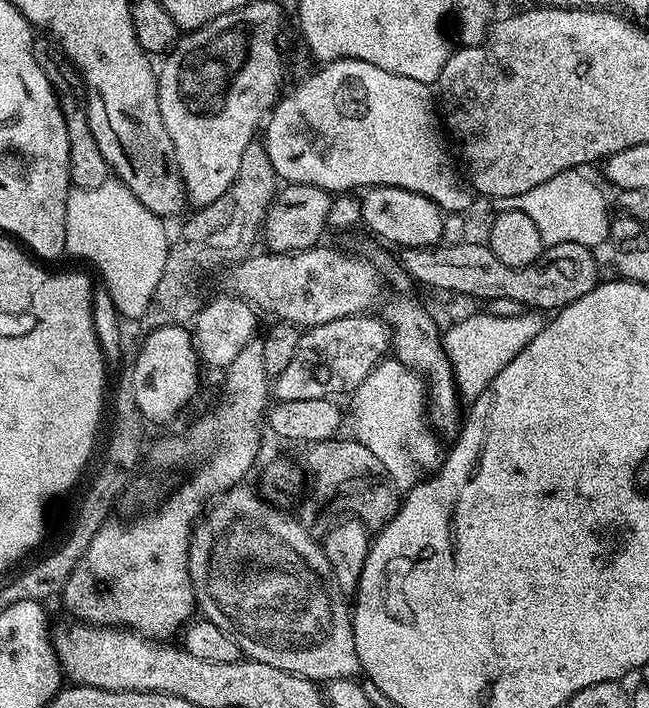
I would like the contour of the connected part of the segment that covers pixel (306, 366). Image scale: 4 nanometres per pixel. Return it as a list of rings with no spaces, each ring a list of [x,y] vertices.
[[[374,314],[348,316],[305,329],[300,335],[293,360],[273,381],[272,392],[275,399],[282,401],[325,400],[337,397],[338,394],[347,395],[354,392],[365,380],[366,374],[389,353],[392,333],[387,321],[381,317],[380,319],[374,317]]]

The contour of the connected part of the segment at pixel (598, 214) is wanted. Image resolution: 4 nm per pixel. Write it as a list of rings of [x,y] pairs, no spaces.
[[[567,168],[562,174],[542,182],[542,186],[534,186],[534,190],[526,190],[526,194],[510,197],[495,197],[493,211],[520,210],[533,219],[542,240],[547,247],[562,242],[578,242],[591,248],[598,248],[611,235],[612,214],[608,212],[608,204],[603,192],[588,178],[579,176],[574,168]]]

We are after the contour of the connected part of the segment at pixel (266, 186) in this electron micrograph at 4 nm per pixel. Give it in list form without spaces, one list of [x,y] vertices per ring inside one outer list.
[[[255,140],[246,146],[241,165],[238,166],[238,174],[226,193],[216,198],[213,203],[199,207],[183,224],[177,236],[175,233],[169,245],[166,268],[162,270],[146,314],[142,314],[138,320],[119,321],[118,344],[122,353],[130,356],[138,352],[145,338],[155,329],[174,325],[183,327],[195,319],[202,307],[202,300],[192,296],[198,286],[196,280],[202,271],[206,272],[224,264],[236,264],[253,251],[252,246],[256,240],[258,242],[264,216],[277,191],[278,177],[275,168],[263,143]]]

